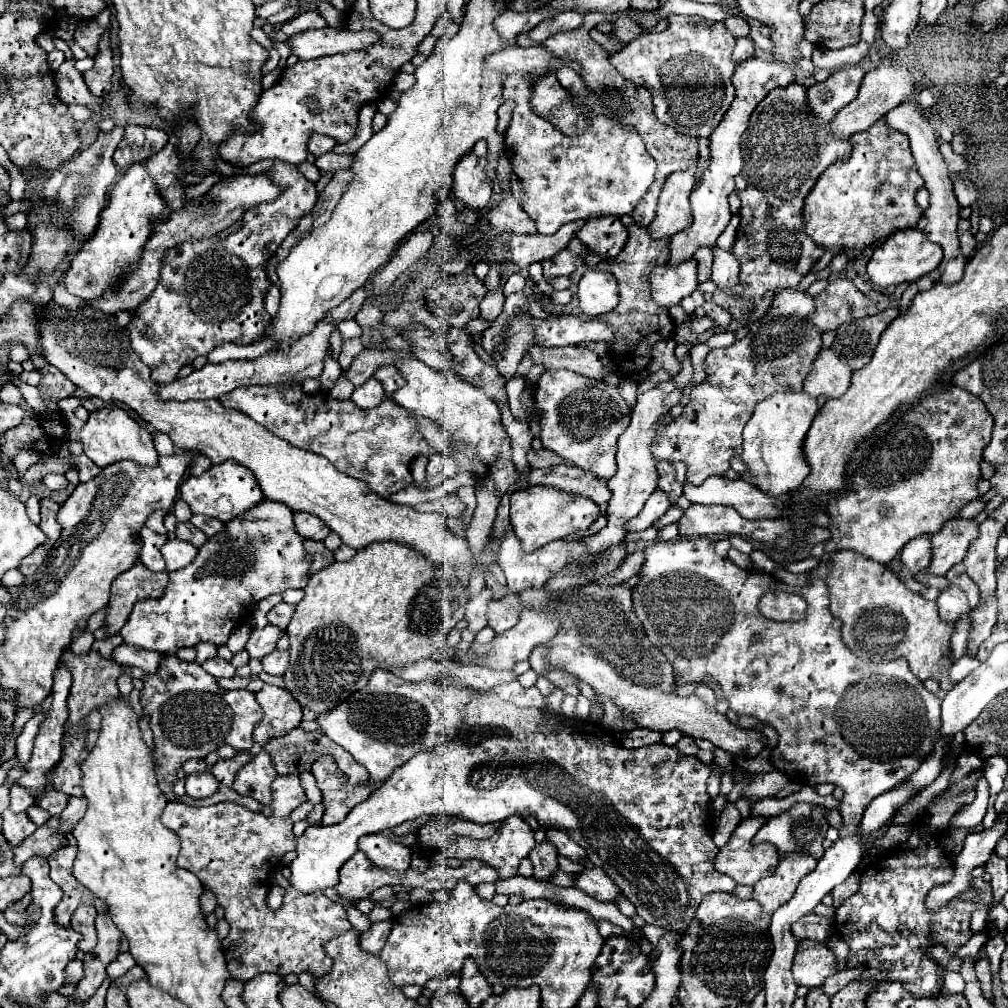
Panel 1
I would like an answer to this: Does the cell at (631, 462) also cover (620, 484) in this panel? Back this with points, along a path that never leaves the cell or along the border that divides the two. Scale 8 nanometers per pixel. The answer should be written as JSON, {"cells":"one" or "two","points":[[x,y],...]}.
{"cells":"one","points":[[626,468]]}

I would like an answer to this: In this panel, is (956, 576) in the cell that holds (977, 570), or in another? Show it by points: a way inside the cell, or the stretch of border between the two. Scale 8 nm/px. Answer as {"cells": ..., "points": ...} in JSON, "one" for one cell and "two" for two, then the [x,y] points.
{"cells":"two","points":[[962,564],[966,567],[966,574],[973,579],[979,588],[980,603],[978,606]]}

